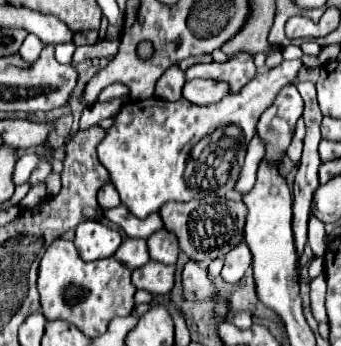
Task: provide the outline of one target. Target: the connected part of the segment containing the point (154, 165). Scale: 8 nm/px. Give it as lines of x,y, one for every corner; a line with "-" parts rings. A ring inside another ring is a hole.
283,61
279,67
257,73
239,93
227,95
213,105
199,107
187,99
169,103
157,97
125,103
113,115
113,127
97,145
99,161
109,171
121,203
143,219
159,211
167,201
191,201
209,193
225,195
231,191
261,113
273,103
281,87
297,79
301,67
301,61

